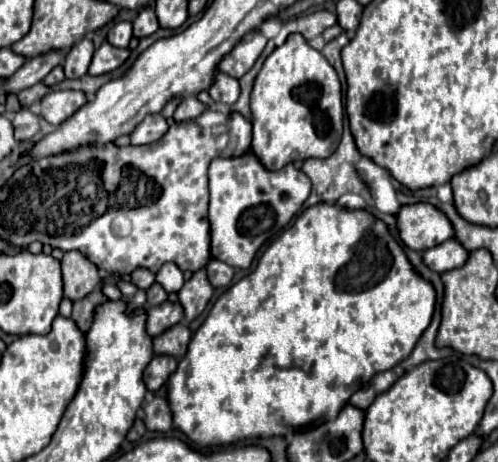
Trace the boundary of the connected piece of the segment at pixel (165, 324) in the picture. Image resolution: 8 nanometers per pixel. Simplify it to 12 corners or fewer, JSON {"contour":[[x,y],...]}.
{"contour":[[181,303],[147,309],[147,333],[161,335],[183,319]]}

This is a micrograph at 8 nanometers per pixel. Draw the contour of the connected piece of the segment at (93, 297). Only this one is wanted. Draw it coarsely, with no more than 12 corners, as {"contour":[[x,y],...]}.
{"contour":[[101,289],[73,303],[71,319],[89,331],[95,307],[107,299]]}

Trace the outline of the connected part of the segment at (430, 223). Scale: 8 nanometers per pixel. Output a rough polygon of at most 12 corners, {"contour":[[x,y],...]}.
{"contour":[[429,203],[395,215],[399,239],[413,251],[453,237],[449,219]]}

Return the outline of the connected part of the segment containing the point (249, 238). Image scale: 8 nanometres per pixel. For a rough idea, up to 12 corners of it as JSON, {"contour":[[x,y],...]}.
{"contour":[[251,149],[209,165],[211,257],[249,269],[309,193]]}

